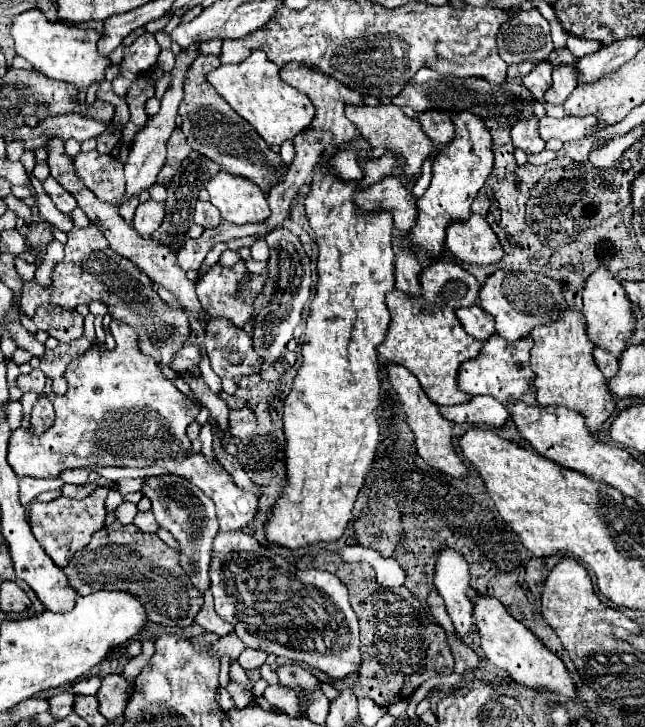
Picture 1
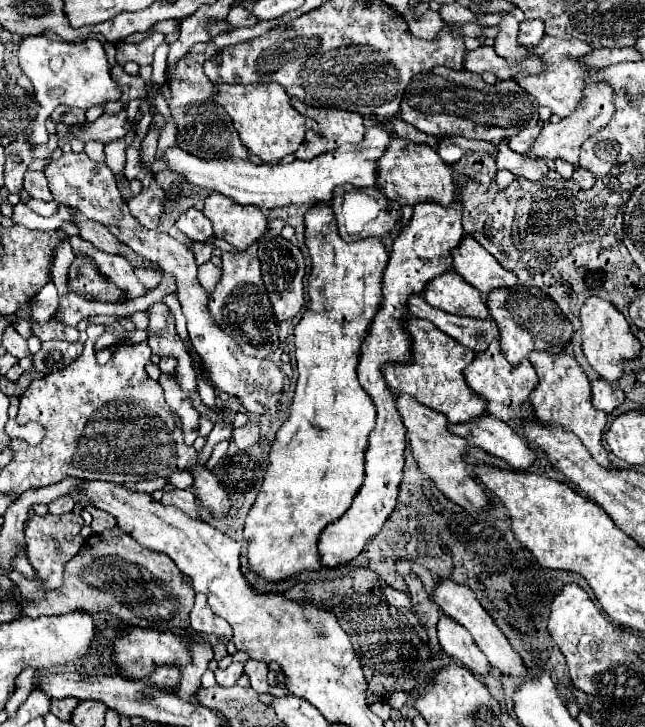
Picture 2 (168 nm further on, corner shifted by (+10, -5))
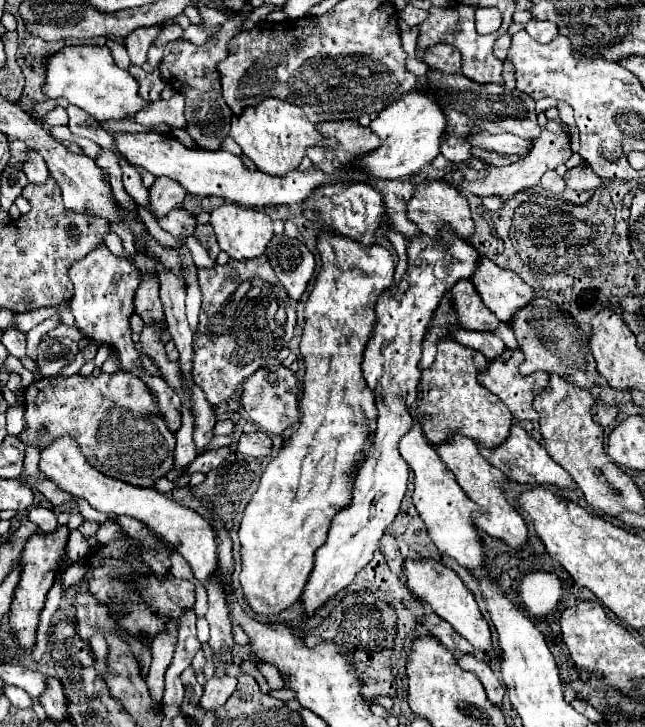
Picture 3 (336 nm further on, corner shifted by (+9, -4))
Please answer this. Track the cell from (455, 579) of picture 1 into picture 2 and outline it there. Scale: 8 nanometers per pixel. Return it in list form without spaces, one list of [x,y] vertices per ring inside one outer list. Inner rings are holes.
[[[441,615],[437,623],[437,635],[441,649],[453,657],[459,659],[473,675],[477,675],[481,681],[489,675],[489,663],[487,657],[477,649],[473,637],[455,621]]]

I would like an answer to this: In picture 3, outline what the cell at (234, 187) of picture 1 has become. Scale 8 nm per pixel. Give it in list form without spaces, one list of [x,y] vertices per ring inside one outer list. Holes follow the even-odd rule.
[[[222,204],[218,208],[214,208],[210,212],[210,224],[214,228],[214,234],[218,238],[218,244],[224,252],[228,252],[230,258],[234,260],[250,260],[250,258],[258,258],[264,254],[266,244],[272,238],[272,218],[256,208],[246,208],[246,206],[238,206],[238,204]]]

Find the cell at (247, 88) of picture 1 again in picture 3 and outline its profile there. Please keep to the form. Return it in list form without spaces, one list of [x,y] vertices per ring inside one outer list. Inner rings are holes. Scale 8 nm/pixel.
[[[264,98],[260,104],[244,108],[242,114],[232,118],[230,136],[240,144],[242,152],[256,164],[258,170],[272,176],[284,176],[286,172],[298,168],[308,146],[336,146],[336,140],[326,140],[316,126],[310,124],[302,108],[278,98]]]

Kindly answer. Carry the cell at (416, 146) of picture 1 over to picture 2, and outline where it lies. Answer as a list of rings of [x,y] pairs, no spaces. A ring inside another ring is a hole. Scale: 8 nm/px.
[[[395,137],[383,157],[377,161],[377,185],[383,193],[397,201],[399,205],[417,205],[417,203],[439,203],[449,207],[455,201],[455,181],[453,171],[441,161],[441,157],[427,145],[415,145],[407,139]]]

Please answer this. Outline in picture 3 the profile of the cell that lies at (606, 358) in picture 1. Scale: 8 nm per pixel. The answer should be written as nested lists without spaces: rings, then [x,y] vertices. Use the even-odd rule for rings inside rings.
[[[602,404],[602,406],[596,406],[596,414],[594,414],[594,420],[600,424],[600,426],[610,426],[618,416],[618,408],[614,404]]]

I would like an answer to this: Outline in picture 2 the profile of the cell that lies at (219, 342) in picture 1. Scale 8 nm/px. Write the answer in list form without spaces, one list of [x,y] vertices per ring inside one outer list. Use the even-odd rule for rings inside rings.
[[[71,151],[61,155],[55,163],[51,163],[45,169],[45,177],[49,179],[49,189],[57,203],[73,207],[81,211],[87,219],[105,225],[119,241],[131,247],[137,255],[157,265],[163,273],[173,275],[177,285],[177,299],[183,307],[183,315],[187,317],[189,337],[193,341],[197,355],[203,359],[203,367],[209,371],[215,387],[219,387],[229,395],[235,395],[249,413],[265,415],[265,417],[275,415],[279,411],[279,397],[283,393],[285,375],[281,373],[281,367],[275,365],[273,361],[243,355],[241,349],[235,345],[233,337],[229,337],[215,325],[207,309],[207,293],[205,289],[201,289],[197,281],[197,263],[193,251],[185,243],[169,237],[167,233],[149,231],[141,227],[141,223],[129,213],[129,207],[117,189],[115,175],[105,163],[95,163],[85,153]]]

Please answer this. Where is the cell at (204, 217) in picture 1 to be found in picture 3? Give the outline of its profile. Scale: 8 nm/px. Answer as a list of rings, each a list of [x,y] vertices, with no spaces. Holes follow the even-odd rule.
[[[196,224],[194,236],[196,236],[196,238],[202,242],[202,246],[206,246],[206,248],[210,248],[212,244],[216,244],[216,236],[214,236],[210,224]]]

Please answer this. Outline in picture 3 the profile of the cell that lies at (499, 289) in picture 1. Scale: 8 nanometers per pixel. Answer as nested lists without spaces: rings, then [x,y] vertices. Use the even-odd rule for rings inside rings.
[[[536,296],[534,300],[530,300],[530,304],[518,308],[510,320],[510,326],[516,334],[518,346],[524,352],[524,360],[520,364],[520,374],[528,376],[536,370],[542,372],[556,372],[562,378],[566,378],[568,382],[576,382],[582,388],[590,388],[594,384],[598,384],[598,372],[596,372],[596,364],[592,358],[592,352],[588,348],[588,338],[582,332],[582,328],[578,324],[574,324],[572,316],[558,308],[558,304],[550,302],[548,298]]]

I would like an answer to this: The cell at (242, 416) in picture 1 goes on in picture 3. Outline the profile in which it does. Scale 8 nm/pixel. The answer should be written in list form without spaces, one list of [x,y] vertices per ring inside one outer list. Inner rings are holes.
[[[256,430],[250,434],[242,434],[238,440],[238,452],[246,454],[246,456],[254,456],[254,458],[266,458],[270,454],[272,448],[272,440],[264,430]]]

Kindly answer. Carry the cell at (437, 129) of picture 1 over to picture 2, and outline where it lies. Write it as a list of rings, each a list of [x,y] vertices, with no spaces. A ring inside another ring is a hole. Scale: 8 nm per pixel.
[[[445,137],[439,141],[439,157],[451,165],[457,163],[467,153],[481,153],[489,157],[497,157],[497,145],[491,141],[469,141],[465,137]]]

